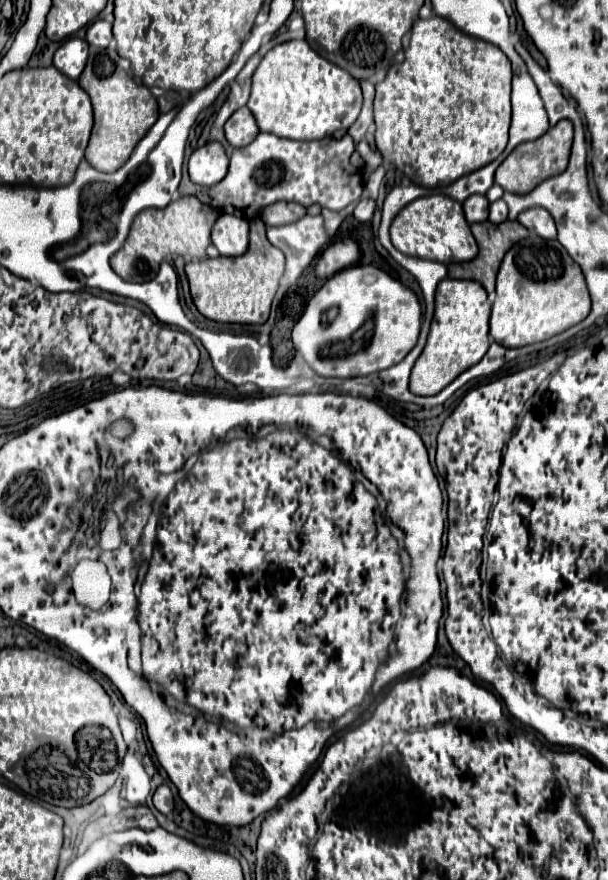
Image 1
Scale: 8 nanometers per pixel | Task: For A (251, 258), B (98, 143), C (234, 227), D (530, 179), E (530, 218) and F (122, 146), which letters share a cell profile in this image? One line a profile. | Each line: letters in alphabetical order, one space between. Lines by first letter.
A
B F
C
D
E

